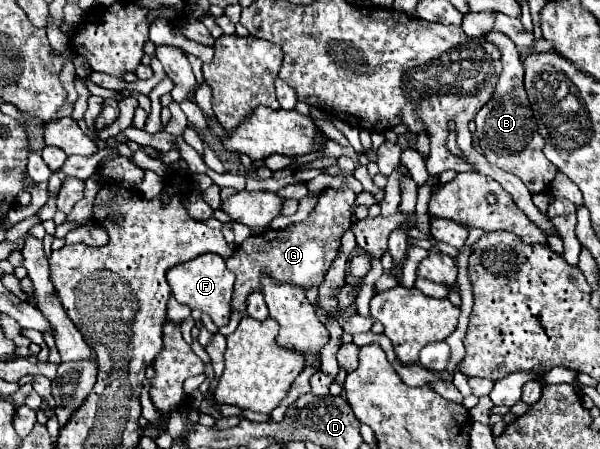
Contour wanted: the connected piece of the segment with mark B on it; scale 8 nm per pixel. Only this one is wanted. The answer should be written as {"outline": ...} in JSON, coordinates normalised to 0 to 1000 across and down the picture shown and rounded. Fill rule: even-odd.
{"outline":[[[810,71],[807,76],[817,94],[823,94],[837,116],[837,165],[827,187],[823,218],[803,236],[803,245],[793,254],[793,303],[800,307],[800,330],[810,356],[843,383],[860,388],[883,428],[910,428],[917,419],[917,405],[923,388],[930,383],[927,370],[903,343],[907,307],[897,298],[897,281],[890,272],[877,200],[873,200],[873,147],[863,125],[860,98],[837,71]]]}

